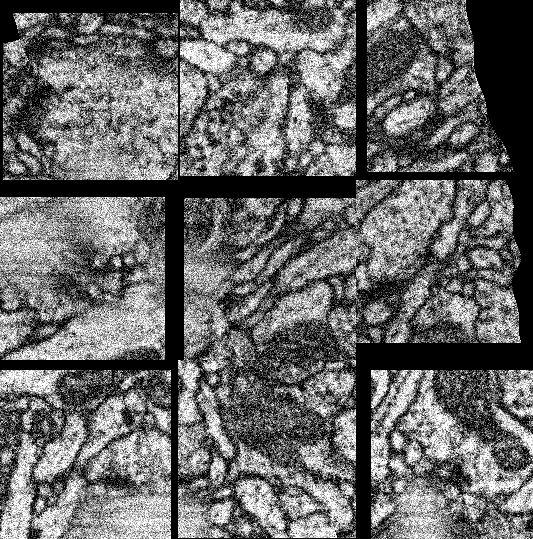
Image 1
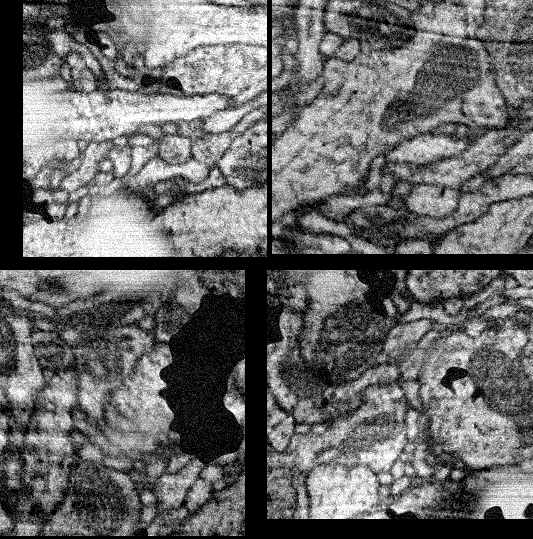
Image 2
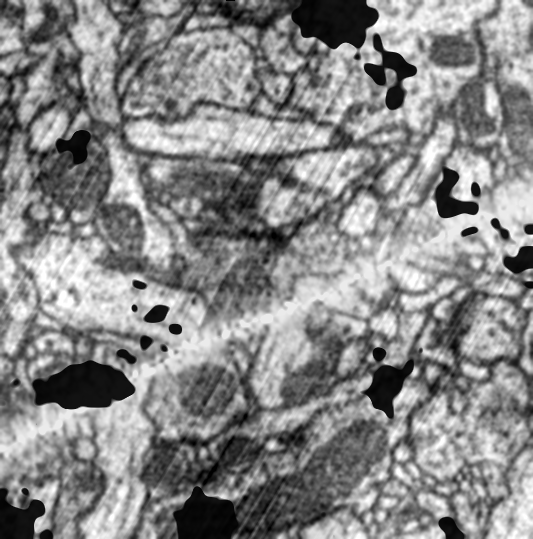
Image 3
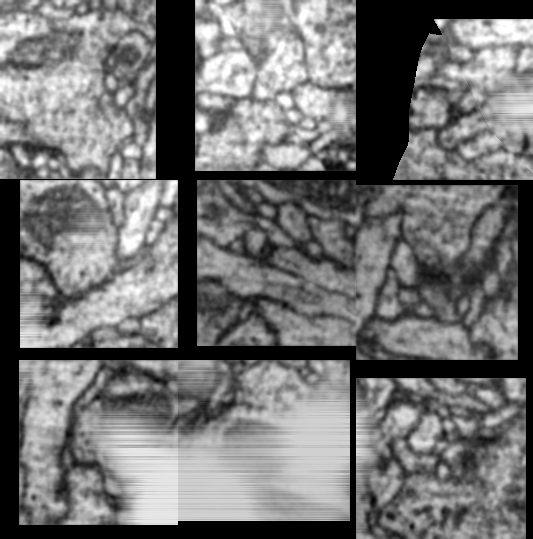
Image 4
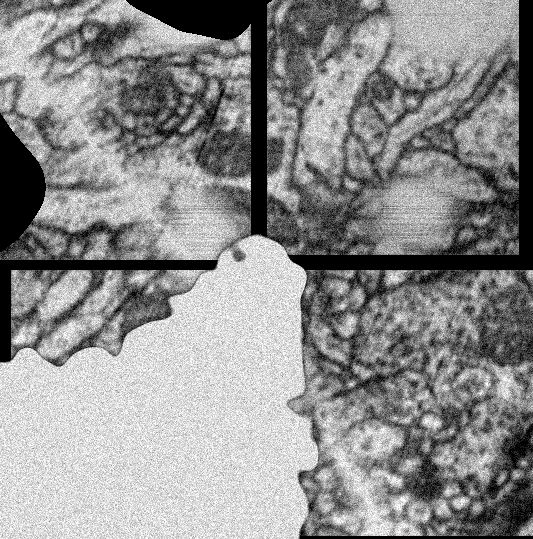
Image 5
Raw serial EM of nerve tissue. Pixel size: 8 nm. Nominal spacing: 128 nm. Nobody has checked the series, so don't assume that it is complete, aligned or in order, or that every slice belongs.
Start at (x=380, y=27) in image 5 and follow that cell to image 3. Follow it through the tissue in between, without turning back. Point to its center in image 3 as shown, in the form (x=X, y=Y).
(x=278, y=88)

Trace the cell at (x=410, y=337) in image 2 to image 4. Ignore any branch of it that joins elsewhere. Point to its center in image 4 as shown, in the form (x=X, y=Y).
(x=232, y=74)

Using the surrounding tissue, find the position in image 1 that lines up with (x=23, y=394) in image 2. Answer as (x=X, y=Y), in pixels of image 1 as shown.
(x=17, y=472)

